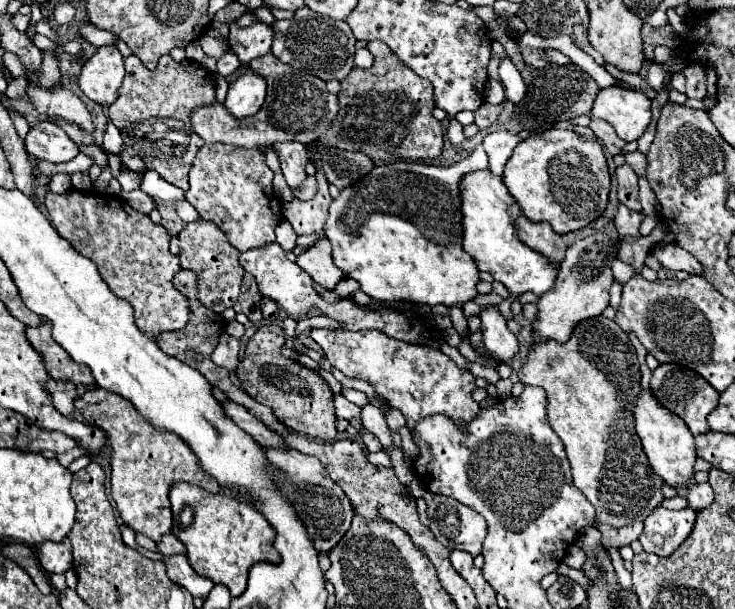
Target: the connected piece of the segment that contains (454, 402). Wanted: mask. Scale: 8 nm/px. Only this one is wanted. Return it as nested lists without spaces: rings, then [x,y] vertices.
[[[312,328],[310,338],[324,350],[324,356],[350,378],[360,378],[376,388],[388,400],[388,406],[398,408],[408,428],[412,430],[416,422],[430,414],[444,414],[456,424],[470,422],[480,412],[480,404],[472,400],[470,392],[476,388],[474,376],[458,368],[446,354],[436,348],[418,346],[402,340],[384,336],[380,330],[326,330]]]

